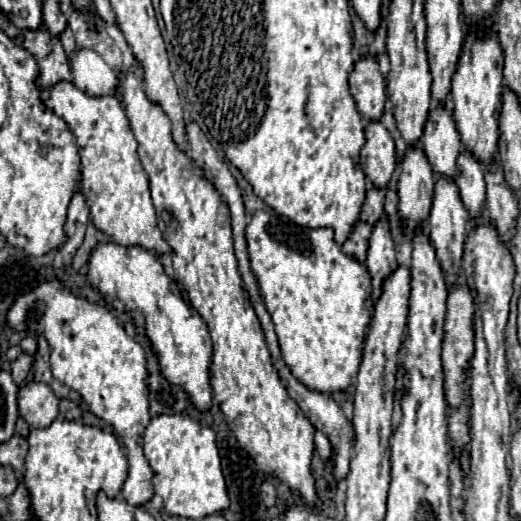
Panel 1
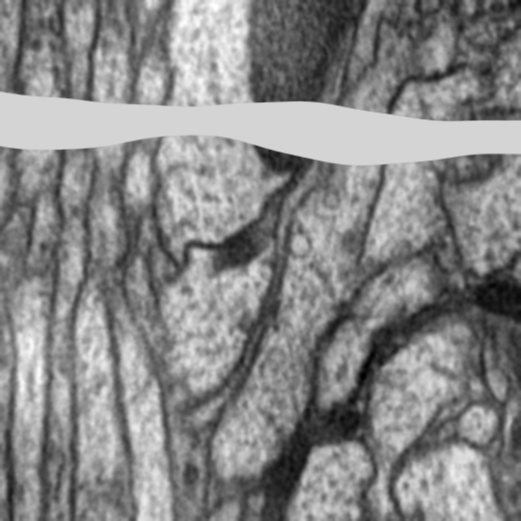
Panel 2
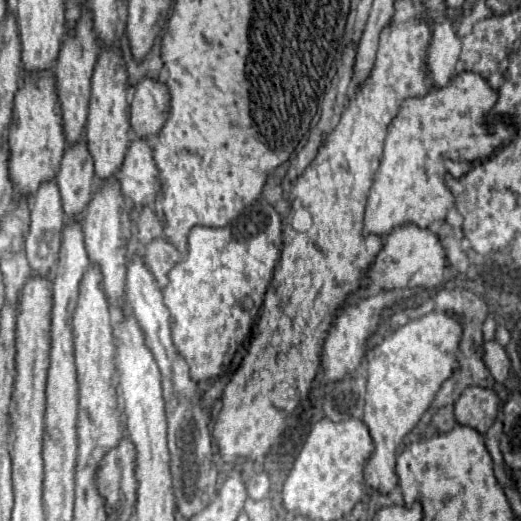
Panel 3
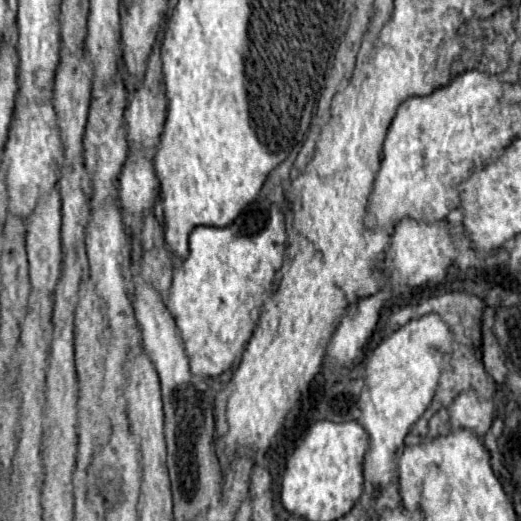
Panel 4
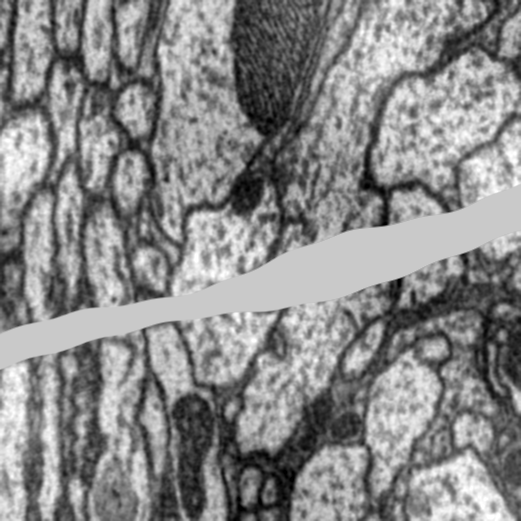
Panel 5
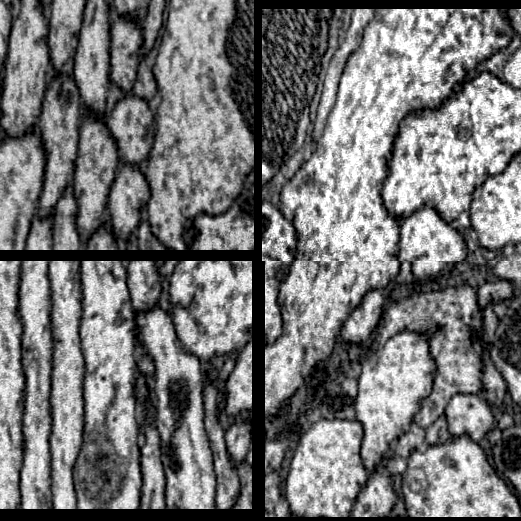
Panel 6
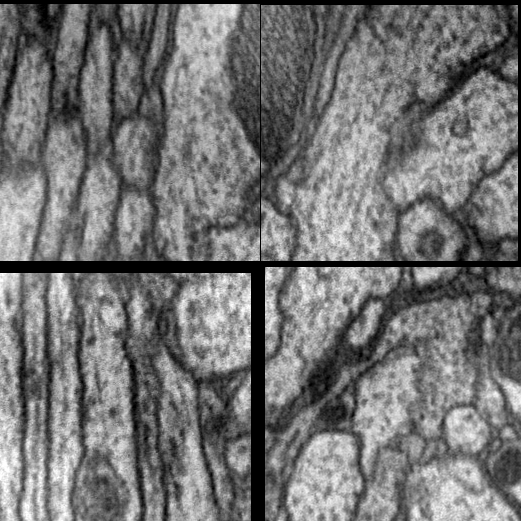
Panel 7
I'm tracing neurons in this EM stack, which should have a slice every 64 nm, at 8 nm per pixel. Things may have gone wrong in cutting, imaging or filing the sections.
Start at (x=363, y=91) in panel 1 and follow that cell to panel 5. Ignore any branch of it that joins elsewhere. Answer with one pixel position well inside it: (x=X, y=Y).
(x=135, y=105)

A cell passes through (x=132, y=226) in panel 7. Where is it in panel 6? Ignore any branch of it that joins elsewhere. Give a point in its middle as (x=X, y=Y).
(x=130, y=195)

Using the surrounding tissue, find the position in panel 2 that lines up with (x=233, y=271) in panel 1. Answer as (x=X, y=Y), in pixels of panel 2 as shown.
(x=285, y=293)

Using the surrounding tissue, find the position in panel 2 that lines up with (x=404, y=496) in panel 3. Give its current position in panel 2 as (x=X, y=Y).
(x=403, y=516)

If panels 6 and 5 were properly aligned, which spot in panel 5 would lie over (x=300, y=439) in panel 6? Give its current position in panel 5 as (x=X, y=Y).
(x=303, y=464)

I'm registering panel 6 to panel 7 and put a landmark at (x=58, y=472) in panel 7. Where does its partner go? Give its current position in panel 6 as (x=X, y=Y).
(x=59, y=448)

